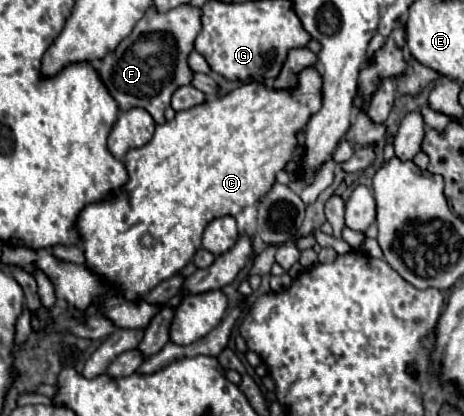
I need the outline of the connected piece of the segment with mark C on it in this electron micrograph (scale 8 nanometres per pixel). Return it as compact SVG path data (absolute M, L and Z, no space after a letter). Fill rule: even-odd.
M306 67L298 73L296 89L268 89L264 83L246 83L230 91L222 99L206 101L186 111L178 111L172 121L156 125L150 143L126 153L128 183L110 201L86 205L78 217L88 265L106 281L118 285L126 299L136 299L152 291L164 279L176 275L200 247L204 227L222 215L238 215L244 207L260 201L274 185L276 175L292 157L296 137L306 127L308 119L322 105L324 79L316 67ZM150 233L156 243L142 247L140 239Z

